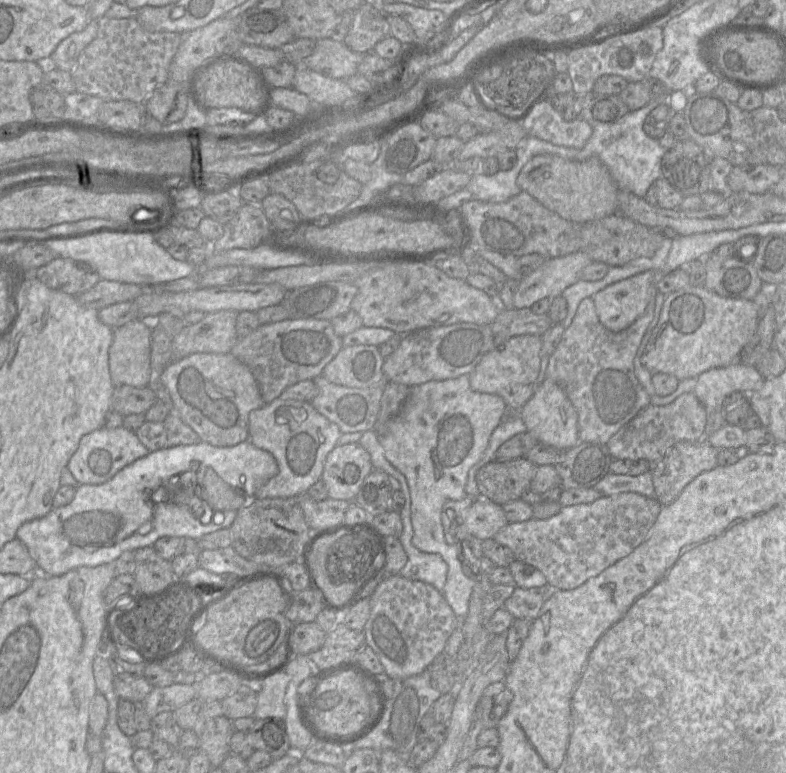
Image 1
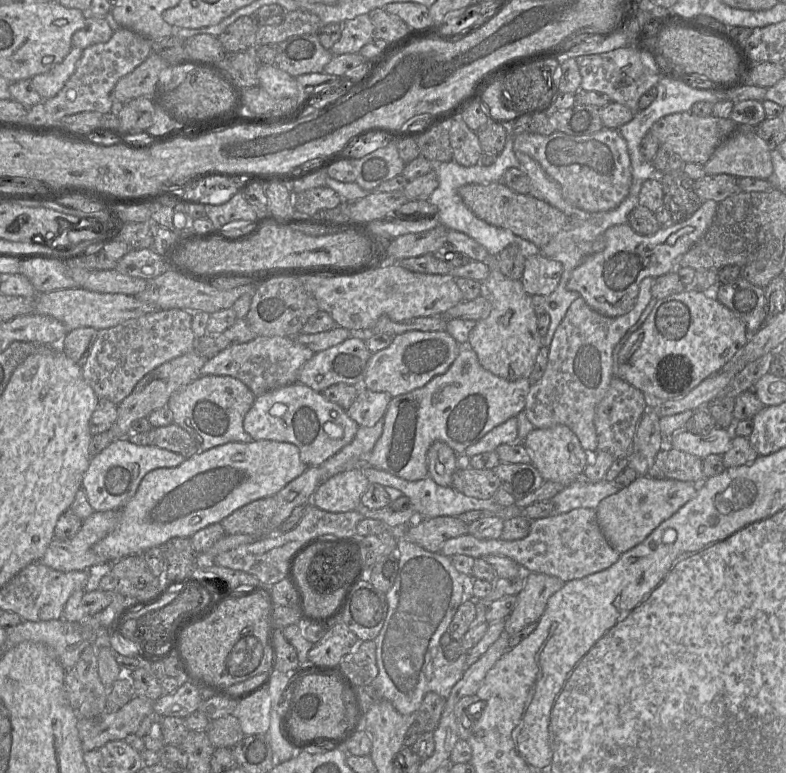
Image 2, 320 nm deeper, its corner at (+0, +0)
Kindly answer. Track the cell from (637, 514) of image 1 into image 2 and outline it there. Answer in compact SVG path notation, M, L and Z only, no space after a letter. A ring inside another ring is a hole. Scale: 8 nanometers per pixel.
M577 508L566 513L532 520L530 532L519 540L479 539L467 533L448 539L439 552L448 557L506 556L514 560L524 573L552 575L565 583L605 570L616 563L621 556L604 536L597 520L596 510L590 508Z

